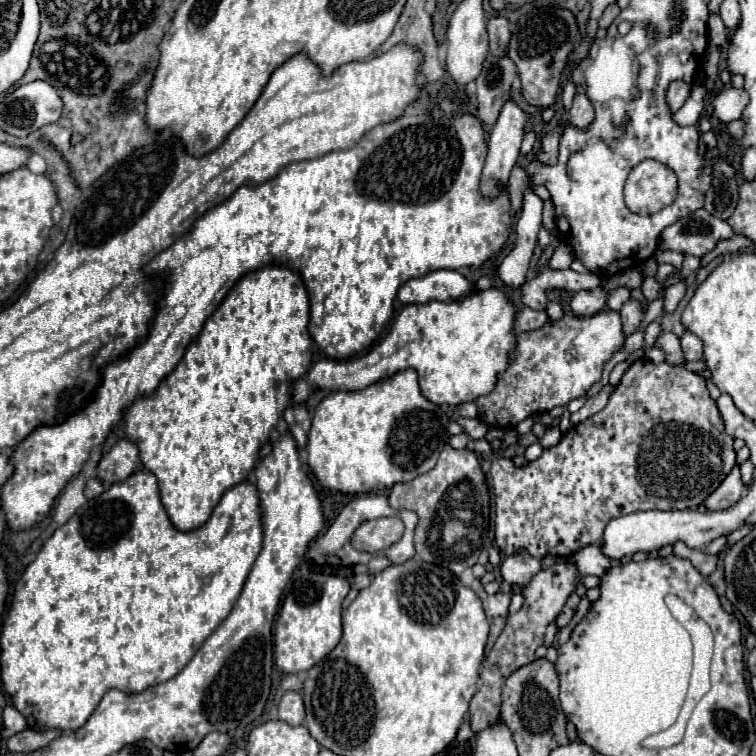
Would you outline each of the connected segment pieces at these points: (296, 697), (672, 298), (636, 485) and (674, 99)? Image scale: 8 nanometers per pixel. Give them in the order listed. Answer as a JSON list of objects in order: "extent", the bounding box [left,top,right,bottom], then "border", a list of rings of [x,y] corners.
[{"extent":[278,691,304,725],"border":[[[288,691],[278,705],[278,717],[288,725],[302,725],[304,723],[302,695],[296,691]]]},{"extent":[664,279,686,313],"border":[[[680,279],[680,281],[672,283],[666,289],[666,295],[664,295],[664,309],[666,309],[666,313],[672,313],[676,309],[676,305],[684,297],[684,293],[686,293],[686,279]]]},{"extent":[490,359,736,559],"border":[[[638,359],[624,373],[608,405],[584,423],[568,429],[560,443],[544,449],[536,461],[524,467],[514,467],[508,457],[492,461],[490,477],[496,497],[496,545],[504,555],[512,555],[516,549],[524,547],[536,559],[546,555],[570,557],[586,545],[600,547],[608,519],[650,509],[698,509],[706,497],[718,489],[734,465],[736,453],[732,449],[732,437],[724,431],[720,411],[706,389],[706,381],[666,361],[654,365],[648,359]]]},{"extent":[666,81,692,111],"border":[[[674,81],[674,83],[668,87],[666,101],[668,101],[668,105],[670,105],[670,111],[678,111],[678,109],[684,105],[684,101],[686,101],[688,95],[690,95],[690,89],[692,89],[692,85],[686,83],[686,81]]]}]

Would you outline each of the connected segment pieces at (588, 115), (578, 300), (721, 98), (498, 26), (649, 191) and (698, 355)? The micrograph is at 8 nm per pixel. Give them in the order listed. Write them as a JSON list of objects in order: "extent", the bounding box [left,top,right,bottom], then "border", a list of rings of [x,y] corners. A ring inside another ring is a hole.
[{"extent":[570,87,594,129],"border":[[[578,87],[578,93],[574,95],[574,105],[570,109],[570,123],[584,129],[592,123],[592,119],[594,119],[594,107],[586,97],[584,87]]]},{"extent":[570,287,606,317],"border":[[[602,287],[590,291],[578,291],[570,301],[570,309],[578,317],[596,315],[604,305],[606,305],[606,291]]]},{"extent":[714,87,748,123],"border":[[[728,87],[728,89],[724,89],[716,97],[716,101],[714,101],[714,115],[720,121],[730,123],[730,121],[734,121],[734,119],[738,119],[742,115],[746,105],[748,105],[748,93],[744,89]]]},{"extent":[488,17,510,55],"border":[[[490,17],[488,19],[488,35],[490,35],[490,51],[492,55],[504,55],[510,41],[510,23],[506,17]]]},{"extent":[624,161,676,215],"border":[[[660,161],[638,163],[624,185],[626,207],[638,215],[652,215],[670,205],[676,197],[676,173]]]},{"extent":[680,331,704,361],"border":[[[686,331],[680,341],[682,341],[682,351],[684,351],[684,355],[686,355],[686,361],[700,361],[700,359],[702,359],[702,355],[704,355],[702,345],[704,345],[704,343],[702,343],[700,337],[696,337],[694,333]]]}]

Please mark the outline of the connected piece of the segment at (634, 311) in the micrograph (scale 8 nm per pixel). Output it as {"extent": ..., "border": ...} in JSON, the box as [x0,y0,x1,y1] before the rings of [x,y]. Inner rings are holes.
{"extent":[620,299,644,337],"border":[[[628,299],[628,301],[622,305],[620,315],[624,334],[628,337],[632,333],[636,332],[640,325],[642,325],[644,309],[642,309],[640,301],[636,301],[636,299]]]}

